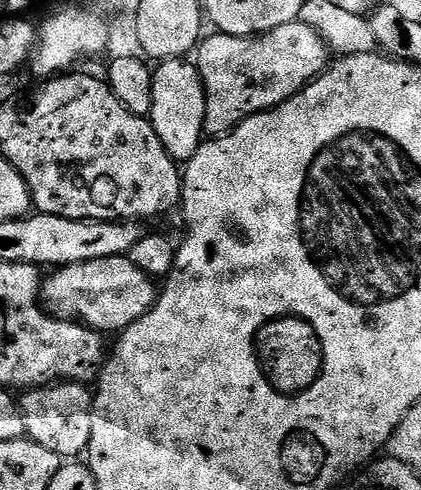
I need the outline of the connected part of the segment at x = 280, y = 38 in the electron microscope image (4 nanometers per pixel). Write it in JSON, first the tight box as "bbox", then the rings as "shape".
{"bbox":[196,21,332,137],"shape":[[[301,21],[280,25],[262,35],[213,34],[207,34],[199,42],[196,48],[196,66],[203,81],[203,89],[206,90],[205,130],[214,137],[226,134],[256,113],[271,111],[273,107],[288,102],[297,91],[303,91],[310,82],[318,78],[332,59],[320,33],[316,33],[316,29],[304,25]]]}

